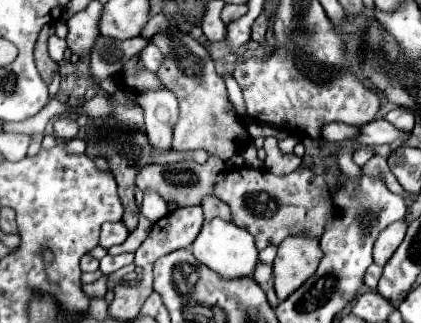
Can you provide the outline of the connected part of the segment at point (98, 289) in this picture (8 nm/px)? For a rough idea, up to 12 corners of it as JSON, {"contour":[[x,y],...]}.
{"contour":[[101,277],[91,285],[83,285],[89,297],[105,297],[107,277]]}

